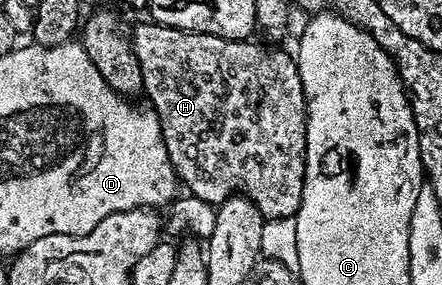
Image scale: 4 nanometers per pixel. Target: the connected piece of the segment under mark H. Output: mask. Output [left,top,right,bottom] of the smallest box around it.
[133,20,307,221]

